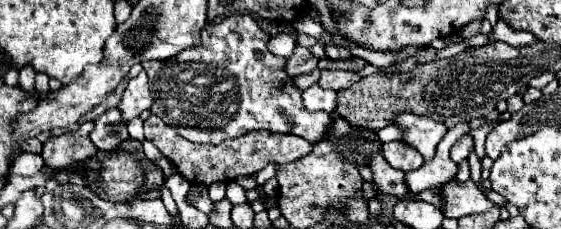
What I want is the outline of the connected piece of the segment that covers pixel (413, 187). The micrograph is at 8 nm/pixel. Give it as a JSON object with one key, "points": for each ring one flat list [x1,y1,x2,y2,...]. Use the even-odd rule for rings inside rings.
{"points":[[457,124,447,130,443,140,437,144,435,156,431,160,425,160,421,168,413,172,405,172,405,184,409,192,419,194,427,188,439,188,455,178,459,166,449,158,449,148,461,138,461,132,469,132,469,124]]}

